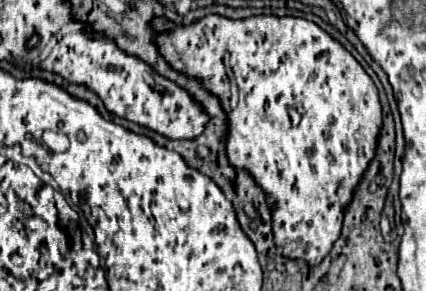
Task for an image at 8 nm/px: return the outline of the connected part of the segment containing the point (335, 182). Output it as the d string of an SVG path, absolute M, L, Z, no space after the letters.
M205 16L191 26L173 26L165 20L153 22L157 22L157 46L161 46L165 60L175 70L201 78L205 88L221 98L221 106L229 116L229 162L249 170L265 190L273 208L275 244L287 258L303 258L311 266L319 264L339 238L343 208L351 202L353 190L375 154L381 104L373 80L325 30L303 18L251 16L247 20L227 20Z

